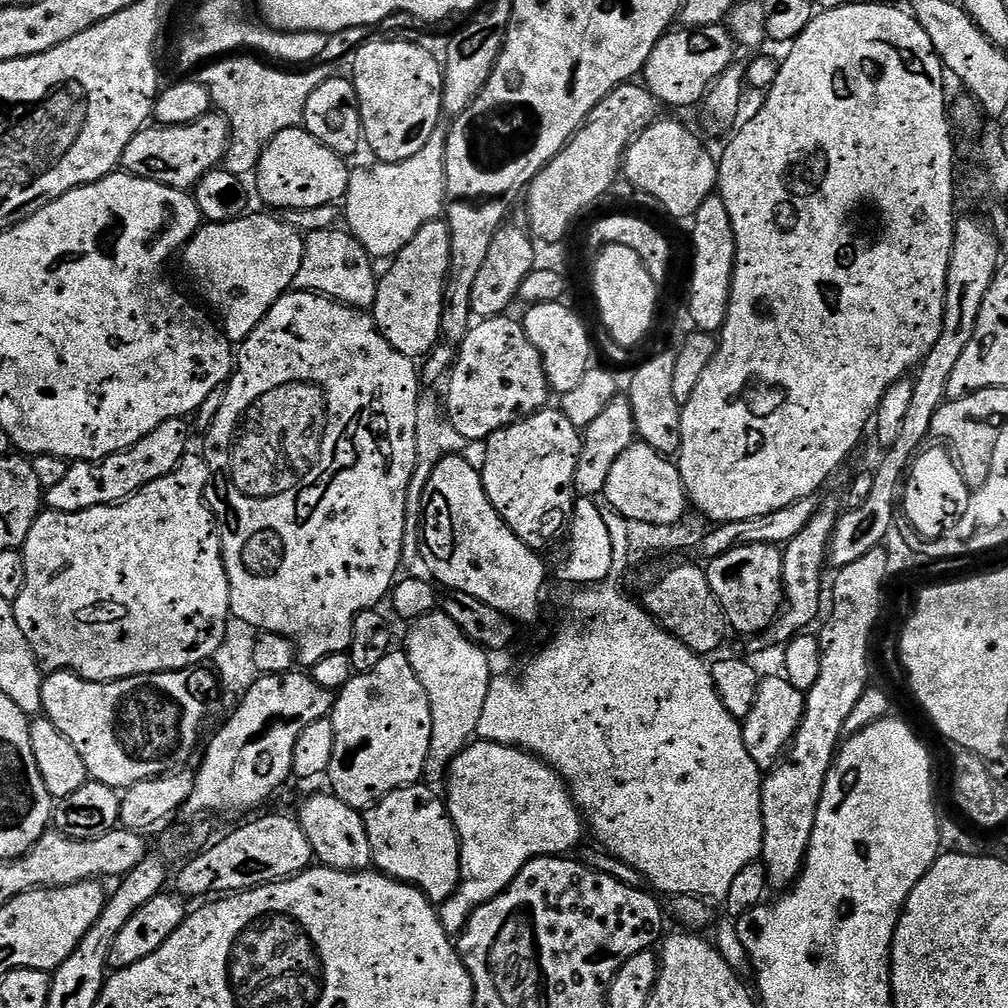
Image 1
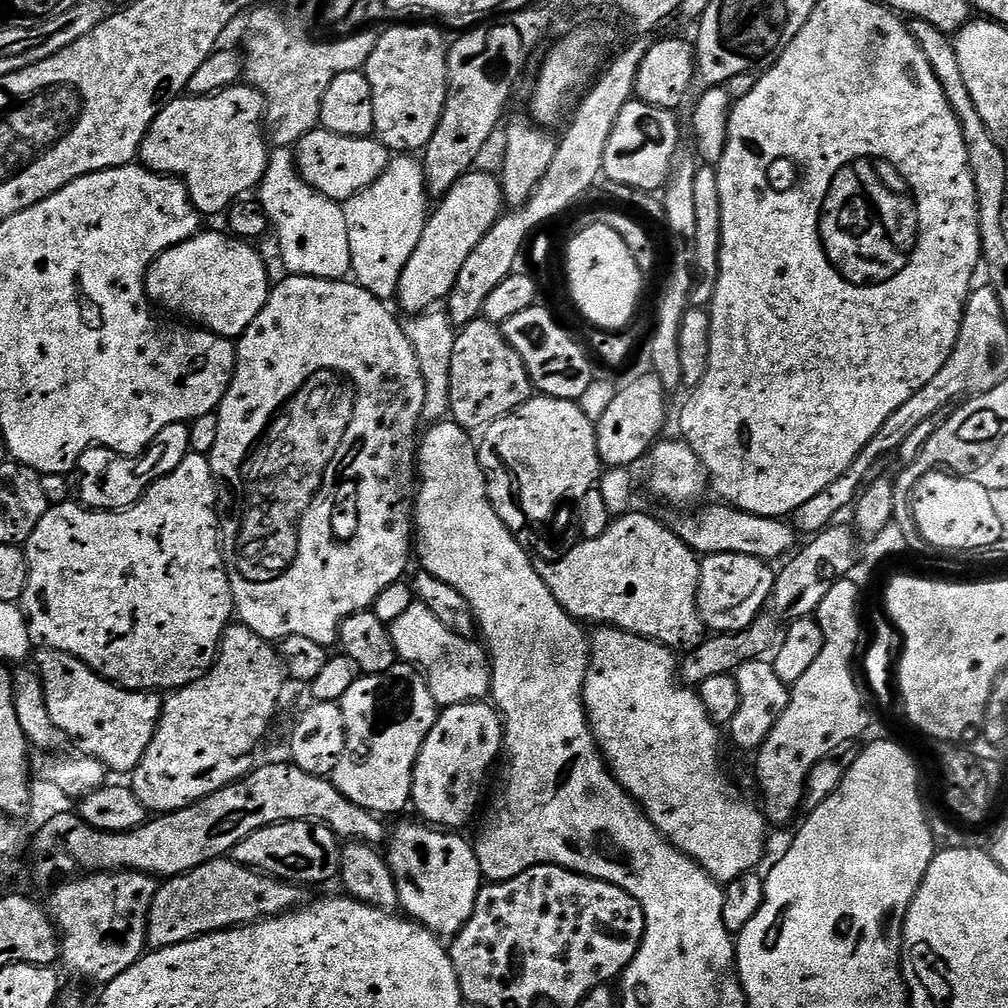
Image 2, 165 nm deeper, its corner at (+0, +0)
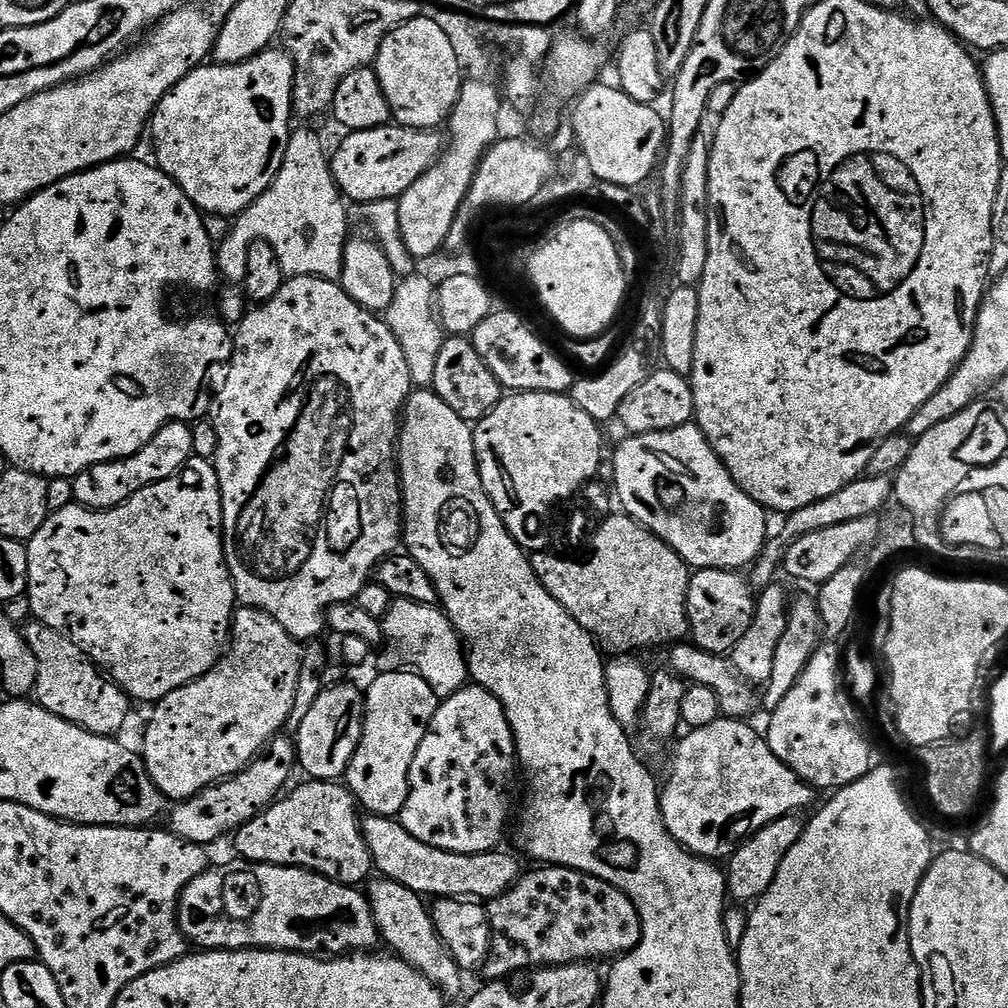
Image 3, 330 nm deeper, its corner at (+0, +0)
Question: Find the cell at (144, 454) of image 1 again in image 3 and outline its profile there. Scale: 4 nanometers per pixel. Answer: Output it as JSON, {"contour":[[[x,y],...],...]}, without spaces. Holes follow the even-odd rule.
{"contour":[[[173,422],[161,428],[160,432],[142,450],[124,460],[108,460],[105,464],[95,464],[80,472],[72,480],[74,486],[73,501],[81,508],[103,510],[117,508],[125,504],[138,490],[150,486],[154,482],[162,482],[176,475],[184,463],[193,459],[192,429],[187,423]]]}

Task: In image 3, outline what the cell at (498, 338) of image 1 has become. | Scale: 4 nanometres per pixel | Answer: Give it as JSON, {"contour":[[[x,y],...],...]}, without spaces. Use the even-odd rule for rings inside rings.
{"contour":[[[449,335],[445,339],[438,353],[430,388],[438,398],[442,398],[442,402],[446,402],[446,406],[450,406],[450,410],[454,410],[454,414],[458,414],[458,418],[469,422],[481,420],[483,416],[490,414],[490,410],[494,410],[494,406],[498,406],[502,399],[498,378],[494,378],[490,366],[482,362],[471,339],[462,336]]]}

